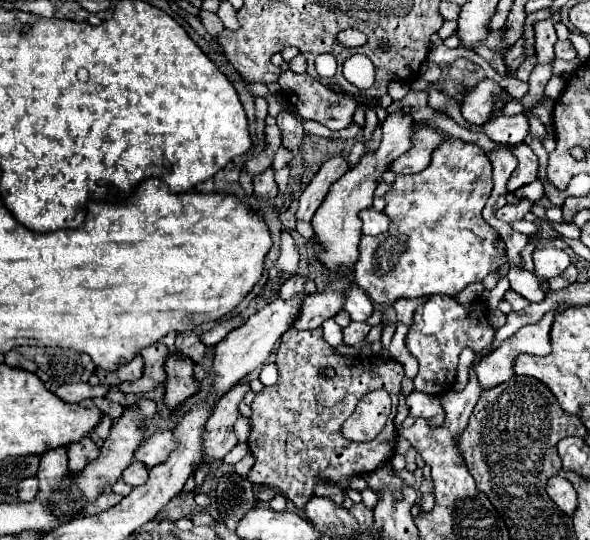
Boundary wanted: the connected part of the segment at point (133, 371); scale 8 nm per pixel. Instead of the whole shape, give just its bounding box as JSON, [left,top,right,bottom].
[122,357,142,381]

